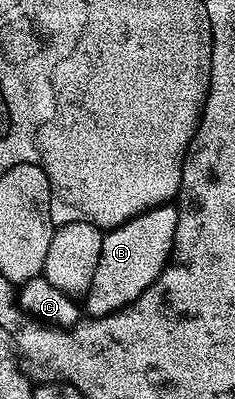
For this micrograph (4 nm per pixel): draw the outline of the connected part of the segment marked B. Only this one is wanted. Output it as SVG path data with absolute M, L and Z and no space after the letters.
M165 199L165 203L151 210L145 210L127 222L99 229L99 251L97 251L95 267L87 287L83 289L83 315L87 325L96 325L99 321L107 321L107 317L119 317L119 313L125 313L125 301L131 301L135 297L127 291L133 285L137 285L137 271L139 267L145 267L147 249L153 253L153 271L155 271L153 277L163 273L165 267L163 249L165 245L167 249L173 247L175 225L178 223L177 207L179 207L177 199Z

